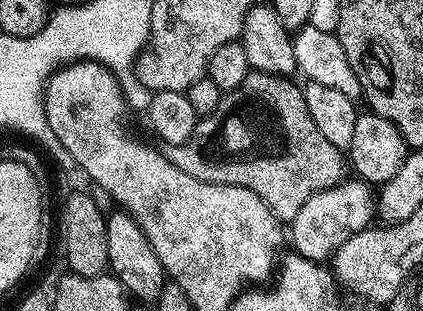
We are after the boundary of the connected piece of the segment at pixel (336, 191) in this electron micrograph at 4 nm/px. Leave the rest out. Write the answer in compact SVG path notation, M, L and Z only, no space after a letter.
M353 180L340 183L322 193L314 193L314 197L310 197L310 201L298 209L298 217L290 221L290 243L292 239L291 248L295 254L304 256L307 260L325 262L324 259L329 260L351 235L369 226L374 217L373 188L363 181Z

